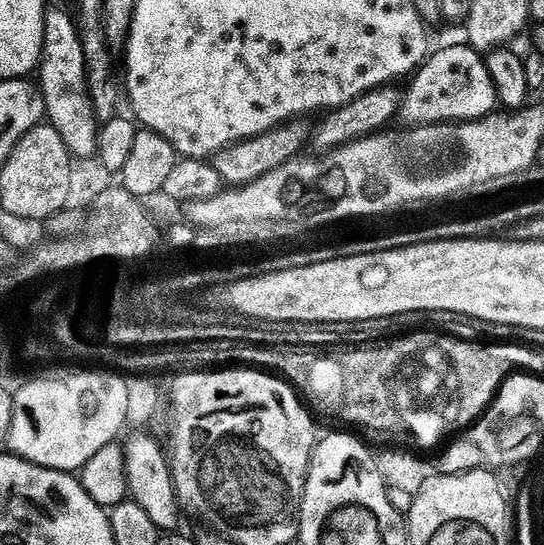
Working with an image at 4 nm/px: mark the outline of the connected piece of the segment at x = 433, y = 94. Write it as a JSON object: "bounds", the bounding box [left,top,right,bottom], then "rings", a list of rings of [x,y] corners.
{"bounds":[398,44,500,127],"rings":[[[469,44],[462,45],[447,46],[444,50],[436,49],[415,71],[410,79],[411,87],[402,95],[398,113],[400,119],[404,118],[408,122],[406,123],[408,127],[433,125],[437,122],[470,122],[496,113],[500,100],[484,55]]]}

